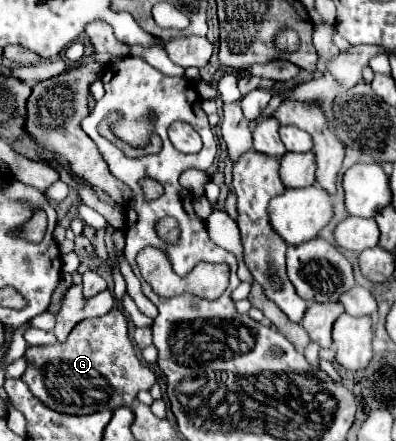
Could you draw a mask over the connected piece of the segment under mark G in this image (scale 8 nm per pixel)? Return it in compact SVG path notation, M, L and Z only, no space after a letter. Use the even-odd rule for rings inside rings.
M116 307L102 317L78 323L64 343L28 347L26 361L28 367L22 381L28 383L30 391L50 409L70 415L132 407L138 391L150 391L156 383L154 373L134 355L134 347L128 339L126 317Z

